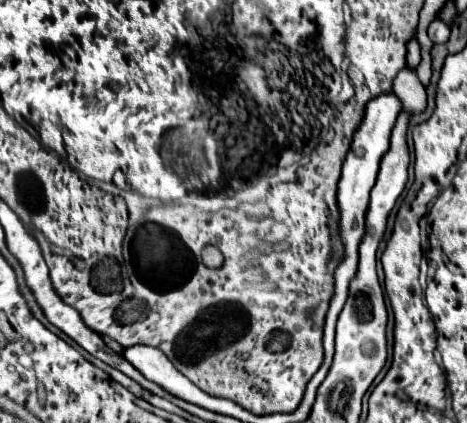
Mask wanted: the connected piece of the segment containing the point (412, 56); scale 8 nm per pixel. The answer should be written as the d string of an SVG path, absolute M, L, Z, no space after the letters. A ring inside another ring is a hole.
M417 39L407 41L407 67L417 69L421 63L421 45Z

